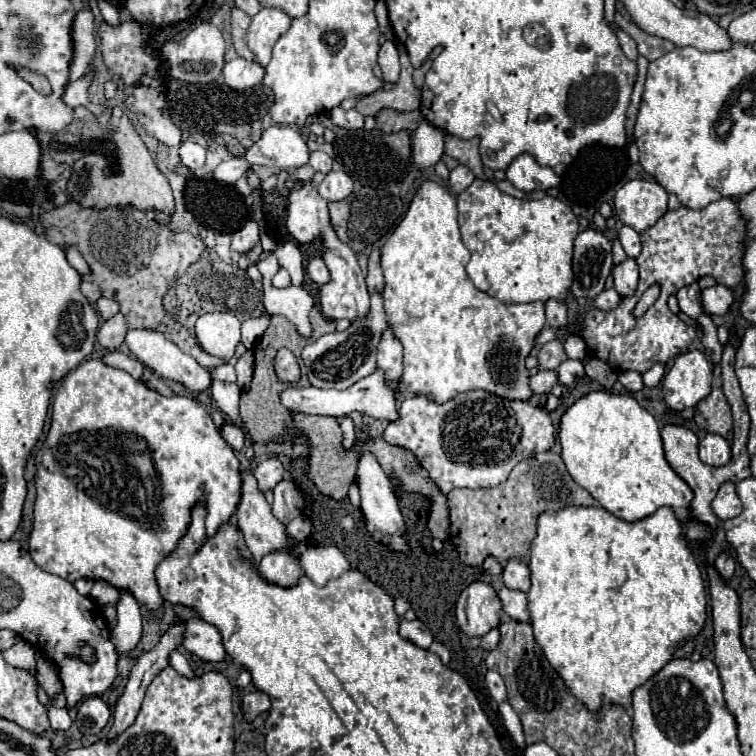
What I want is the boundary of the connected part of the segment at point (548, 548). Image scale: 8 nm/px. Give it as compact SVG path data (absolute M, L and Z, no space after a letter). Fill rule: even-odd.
M569 505L559 511L545 511L537 519L537 535L531 541L529 569L531 569L531 589L529 589L527 597L529 597L529 613L531 613L535 641L541 645L551 667L555 667L555 671L567 683L567 689L577 699L583 699L583 703L587 707L591 707L593 711L601 703L619 703L623 707L629 707L631 705L631 691L635 687L643 685L651 675L655 675L673 657L675 651L671 651L671 649L675 649L685 639L697 637L699 631L703 629L705 619L707 619L703 577L701 577L701 571L697 565L697 559L695 559L693 551L689 549L687 539L683 537L683 527L671 507L661 507L653 515L639 519L639 521L623 521L619 517L613 517L607 509L603 509L599 505L591 505L591 507Z

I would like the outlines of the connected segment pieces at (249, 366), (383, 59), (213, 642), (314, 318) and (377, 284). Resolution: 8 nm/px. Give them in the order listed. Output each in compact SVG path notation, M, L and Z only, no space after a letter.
M245 351L241 355L241 371L239 371L239 387L245 391L253 377L253 351Z
M385 41L379 51L379 67L383 71L385 83L395 83L399 79L399 55L391 41Z
M187 621L181 645L189 653L201 657L203 661L223 661L225 659L219 631L205 621Z
M317 307L311 309L311 323L315 327L315 337L321 337L321 335L327 335L327 333L335 331L335 321L323 317Z
M373 249L369 255L369 273L367 273L367 289L369 293L381 293L383 291L383 271L379 265L379 249Z

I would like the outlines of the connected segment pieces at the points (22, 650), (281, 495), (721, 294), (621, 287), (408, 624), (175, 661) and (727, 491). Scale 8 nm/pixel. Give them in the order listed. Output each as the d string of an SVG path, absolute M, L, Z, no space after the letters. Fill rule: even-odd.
M19 641L15 643L13 647L1 651L3 653L3 659L13 665L13 667L23 667L23 669L29 669L31 673L35 673L35 649L33 645L29 645L27 641Z
M279 481L273 489L275 499L273 499L273 515L283 523L289 525L289 521L293 521L295 517L301 515L303 509L303 495L297 489L297 485L293 481Z
M713 285L701 291L701 307L703 313L707 315L725 315L731 301L733 301L733 293L725 285Z
M625 259L623 263L615 265L611 275L613 275L613 283L615 283L613 287L621 297L635 293L635 287L637 287L637 281L639 281L635 259Z
M401 619L401 629L399 629L399 633L401 633L405 639L409 639L411 643L415 643L415 645L419 645L419 647L423 647L423 649L429 649L429 645L433 643L431 631L429 631L419 619L415 619L415 621Z
M173 651L173 653L169 655L169 665L171 665L179 675L183 675L183 677L195 677L193 671L191 671L191 667L189 667L189 663L187 663L187 659L185 659L183 653L179 653L179 651Z
M725 483L725 485L719 489L717 497L713 499L711 507L713 507L715 515L717 515L719 519L723 519L723 521L725 521L725 519L731 519L731 517L737 517L737 515L743 511L743 503L741 503L739 495L735 493L735 485L733 485L733 483Z

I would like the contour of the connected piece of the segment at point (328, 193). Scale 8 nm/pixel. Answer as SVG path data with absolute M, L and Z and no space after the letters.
M331 171L319 185L319 195L325 201L341 201L353 191L353 181L345 171Z

